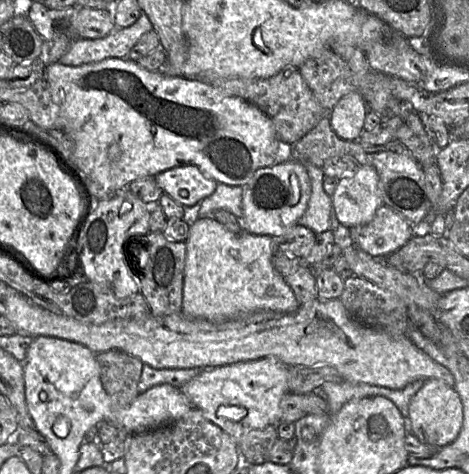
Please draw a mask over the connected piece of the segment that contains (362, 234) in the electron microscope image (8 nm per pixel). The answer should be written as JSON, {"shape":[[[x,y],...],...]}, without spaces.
{"shape":[[[385,205],[369,223],[350,227],[349,233],[353,244],[378,259],[386,259],[415,235],[413,225]]]}

